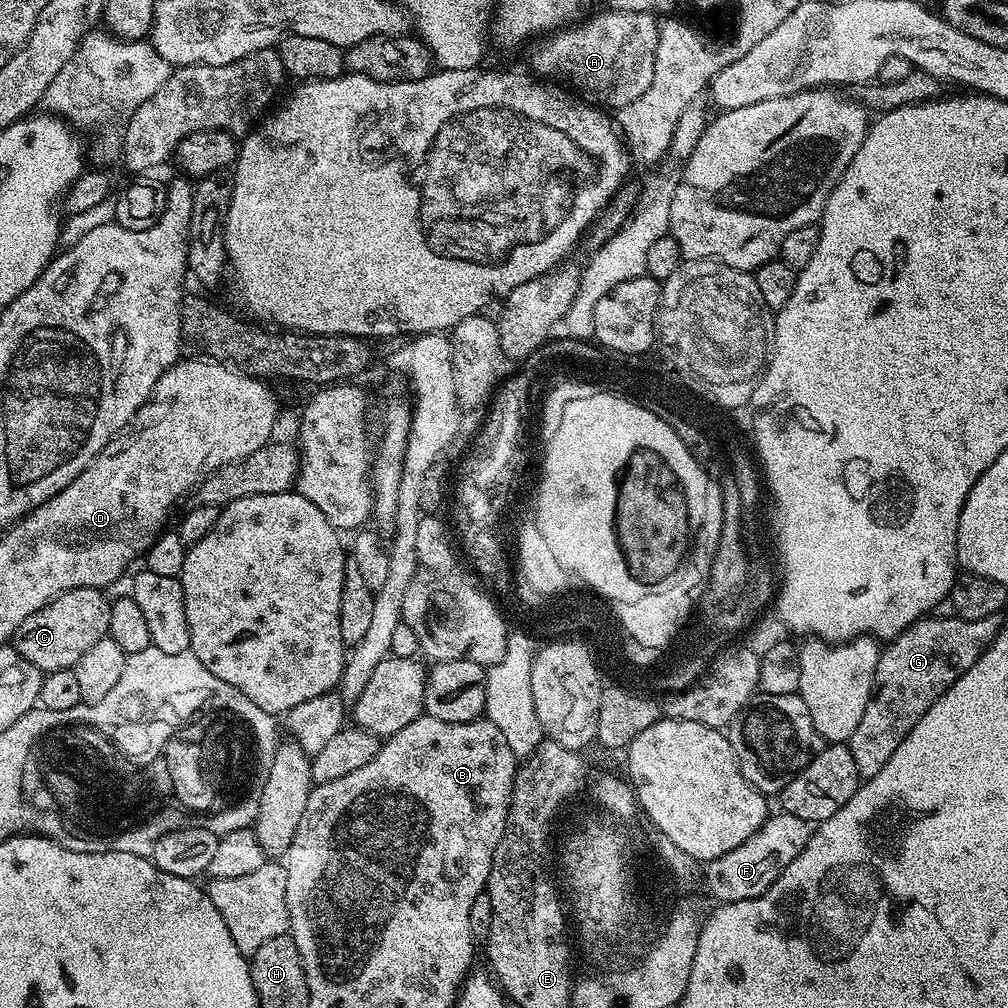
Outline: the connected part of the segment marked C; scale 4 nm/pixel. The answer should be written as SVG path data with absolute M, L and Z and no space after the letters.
M75 588L51 600L42 610L30 614L18 626L16 635L10 643L12 647L26 658L26 662L34 662L41 672L47 674L63 668L75 669L78 658L94 646L103 636L108 635L110 626L110 600L98 588Z

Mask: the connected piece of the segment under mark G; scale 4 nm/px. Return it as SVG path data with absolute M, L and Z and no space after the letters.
M929 614L916 620L881 651L874 670L870 702L862 714L862 722L846 742L861 777L878 774L890 754L902 746L906 734L914 730L918 718L938 702L938 698L992 645L1002 627L1000 616L978 618L978 622L960 620L955 614Z

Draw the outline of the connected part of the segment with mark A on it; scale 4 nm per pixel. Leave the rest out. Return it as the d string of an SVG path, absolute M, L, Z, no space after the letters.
M600 10L597 16L591 16L575 26L537 39L528 52L528 64L533 68L529 69L540 78L553 76L556 79L553 81L567 86L573 93L581 92L576 94L593 105L608 110L626 108L654 79L654 54L660 33L657 17L651 12L611 10Z

